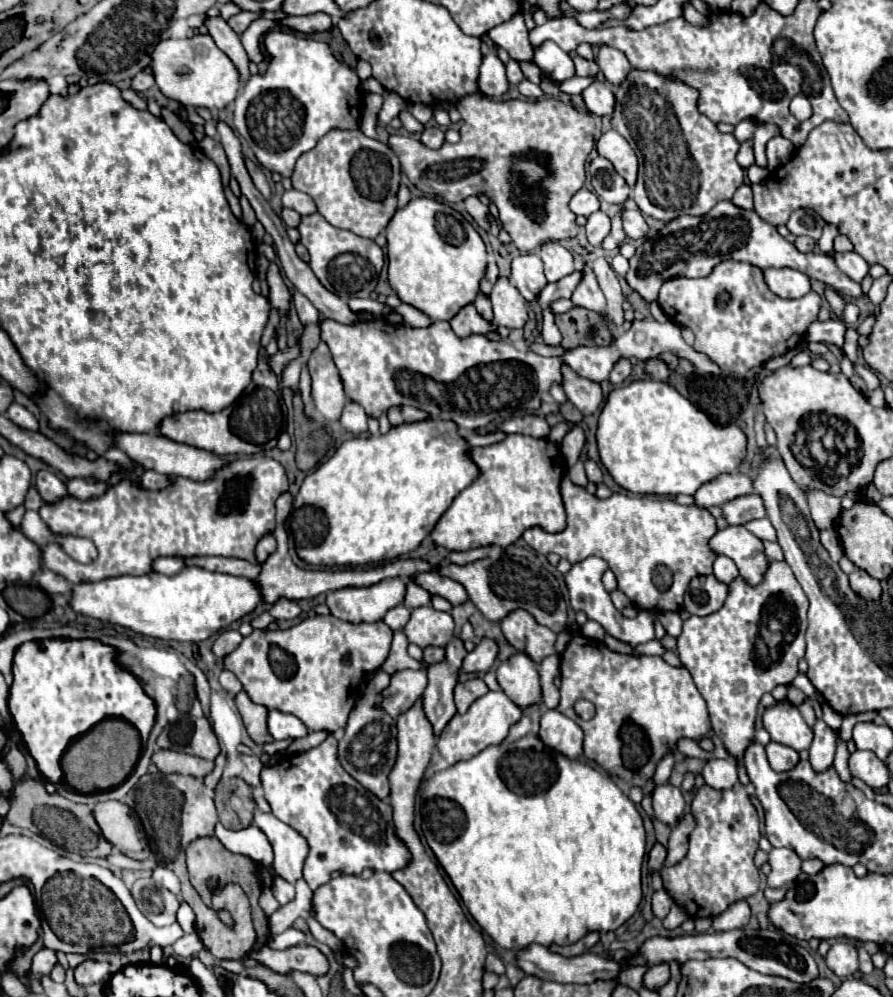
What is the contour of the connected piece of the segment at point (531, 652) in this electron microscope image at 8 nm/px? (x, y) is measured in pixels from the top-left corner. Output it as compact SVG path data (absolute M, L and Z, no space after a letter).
M517 609L503 619L501 631L515 651L529 655L535 663L541 663L547 655L555 653L553 645L557 635L551 629L535 623L535 619L523 609Z

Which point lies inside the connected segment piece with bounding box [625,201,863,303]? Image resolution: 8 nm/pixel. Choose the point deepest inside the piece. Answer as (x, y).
(689, 246)

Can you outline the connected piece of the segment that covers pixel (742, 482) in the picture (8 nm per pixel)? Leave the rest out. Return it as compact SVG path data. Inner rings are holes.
M733 471L733 473L719 475L719 479L713 479L703 487L699 487L699 491L695 493L695 505L707 509L713 505L723 505L731 499L737 499L749 493L753 493L751 477L741 471Z

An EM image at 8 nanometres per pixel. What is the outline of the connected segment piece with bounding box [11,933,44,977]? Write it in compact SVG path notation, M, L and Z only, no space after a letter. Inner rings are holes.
M41 933L37 941L31 945L31 949L27 949L25 953L19 953L17 959L11 963L11 969L15 971L17 977L27 977L30 972L33 956L44 947Z

